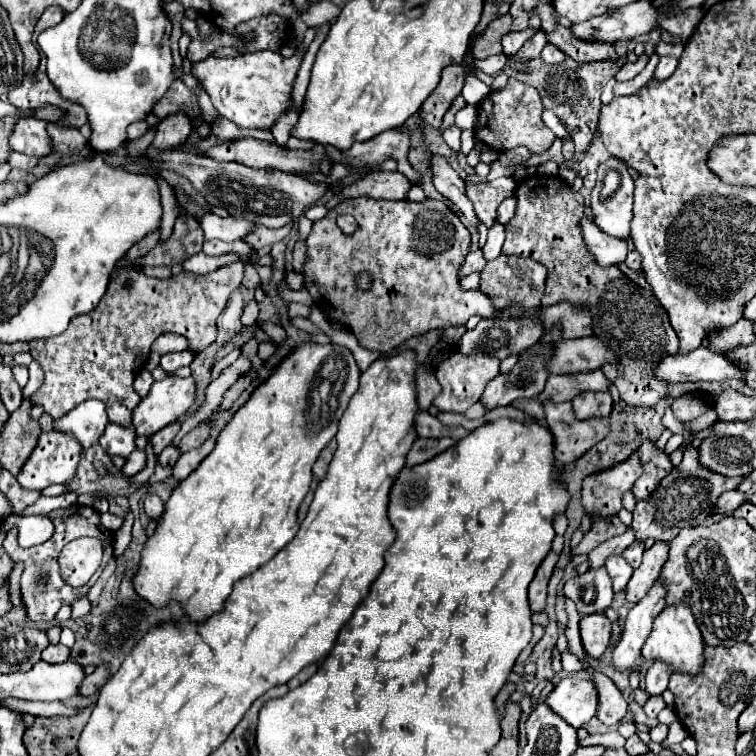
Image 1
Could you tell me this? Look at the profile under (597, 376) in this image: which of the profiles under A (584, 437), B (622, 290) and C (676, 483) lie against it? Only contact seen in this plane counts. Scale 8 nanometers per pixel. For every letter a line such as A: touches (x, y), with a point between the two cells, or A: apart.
A: touches (555, 401)
B: touches (607, 376)
C: apart

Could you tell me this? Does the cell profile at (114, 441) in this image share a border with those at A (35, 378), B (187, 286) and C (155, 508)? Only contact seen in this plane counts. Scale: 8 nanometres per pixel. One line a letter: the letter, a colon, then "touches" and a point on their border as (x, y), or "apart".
A: apart
B: touches (120, 424)
C: apart

